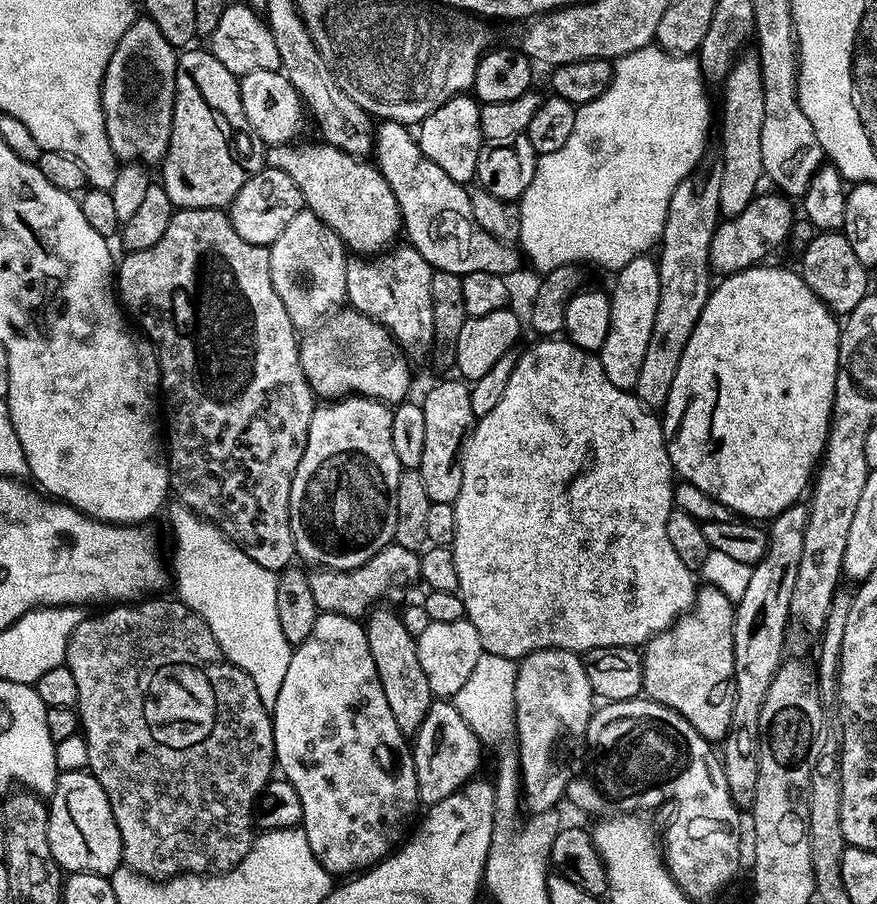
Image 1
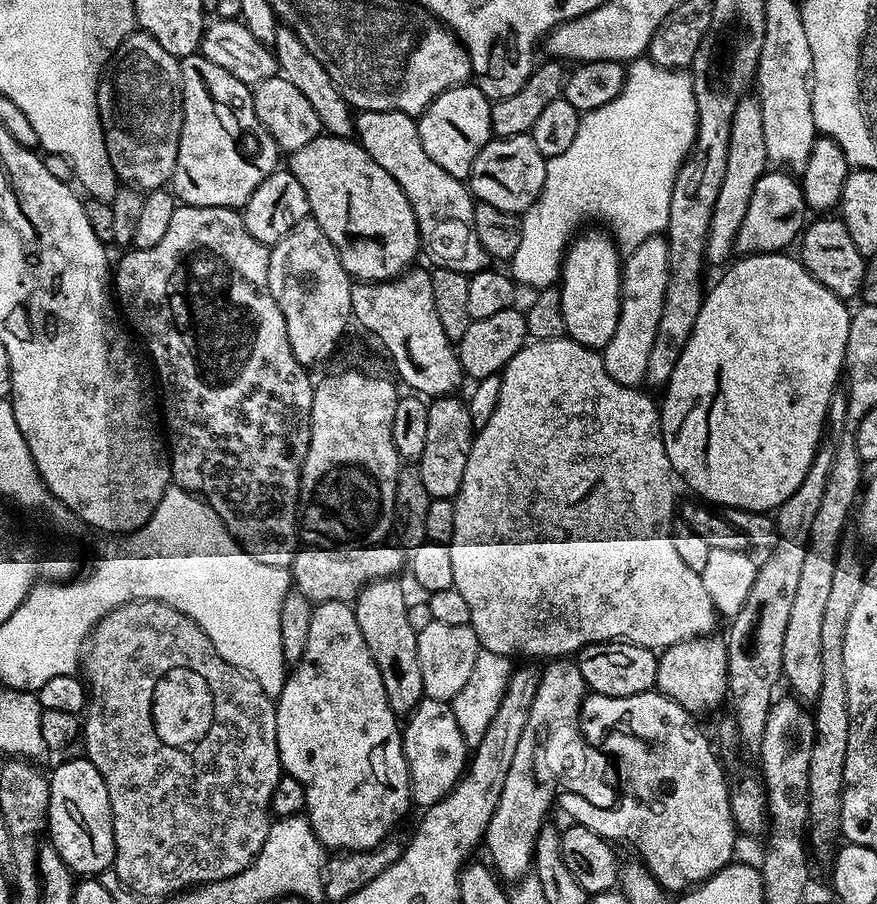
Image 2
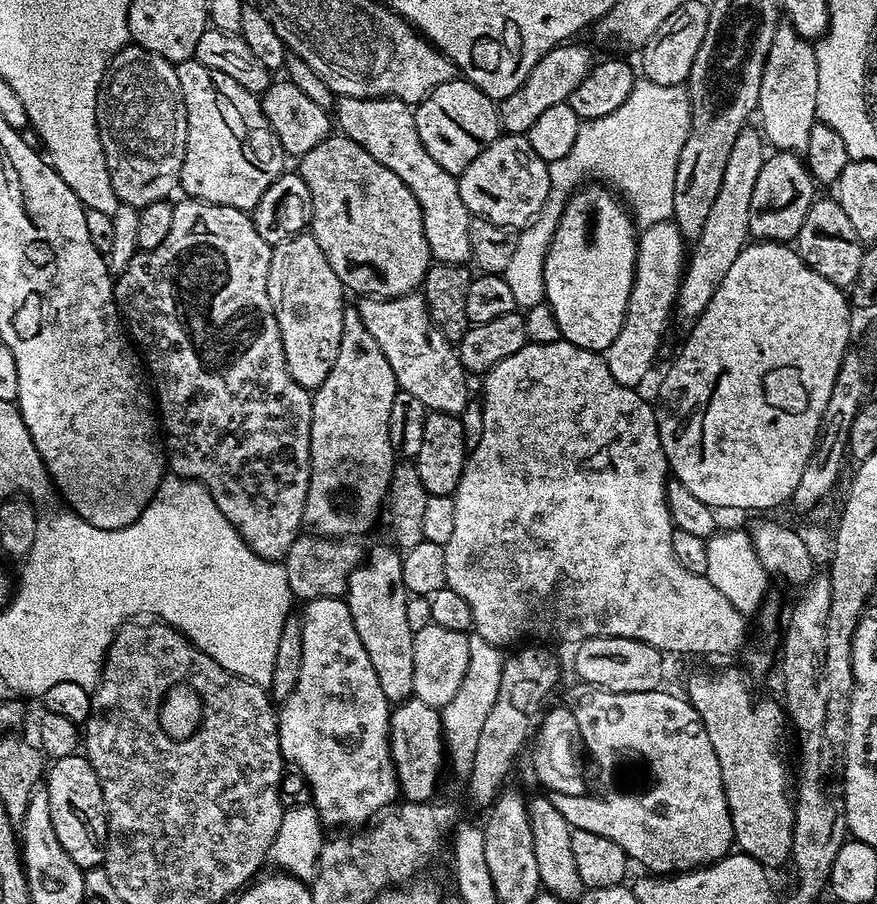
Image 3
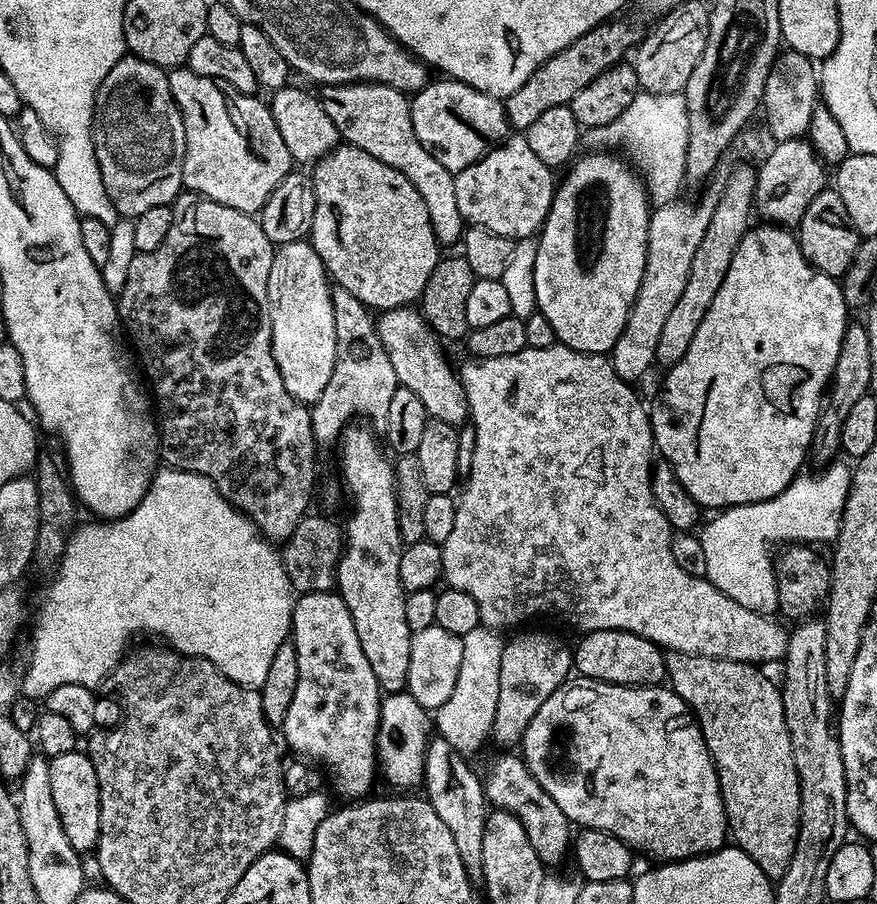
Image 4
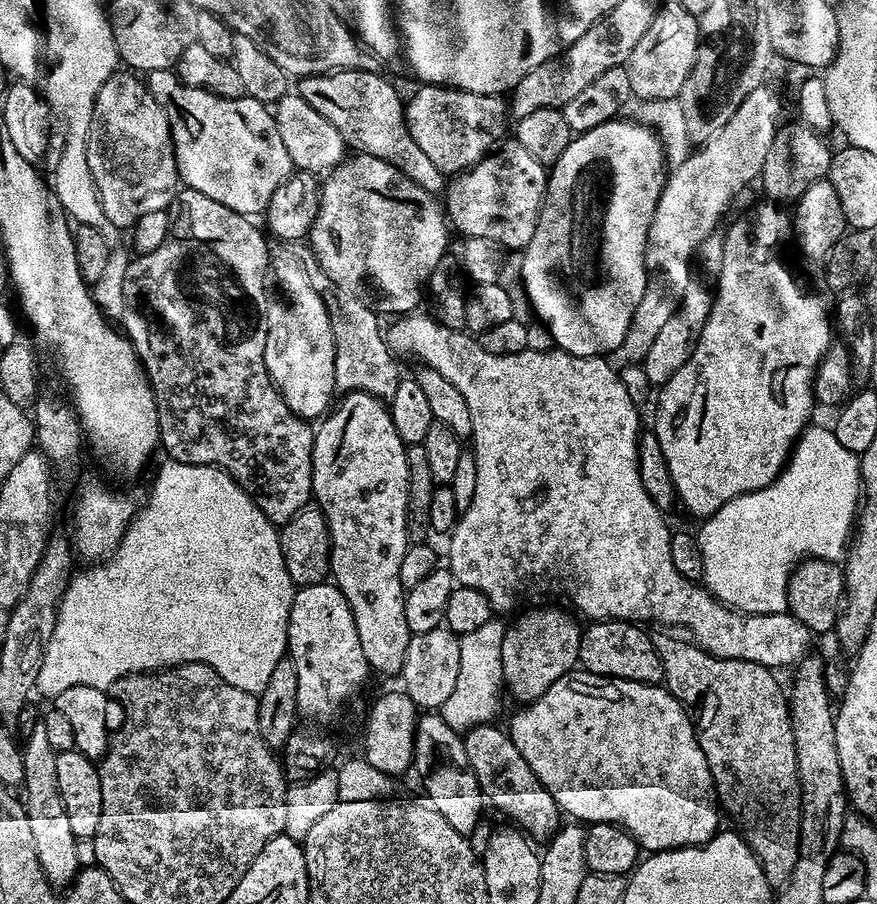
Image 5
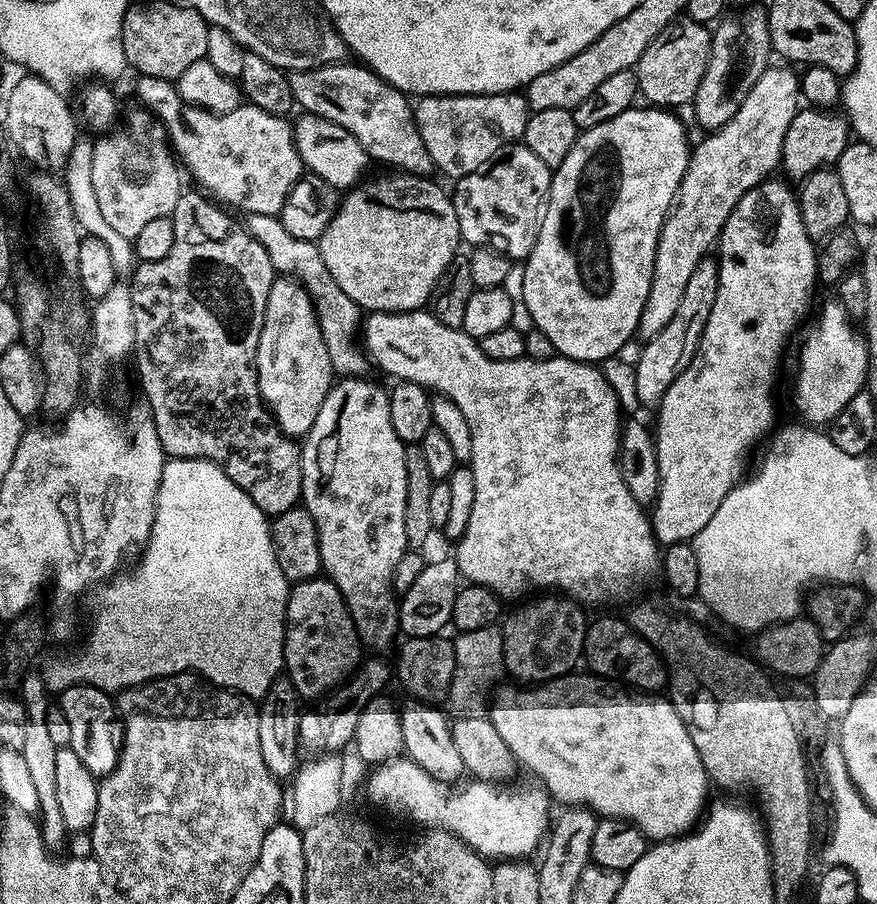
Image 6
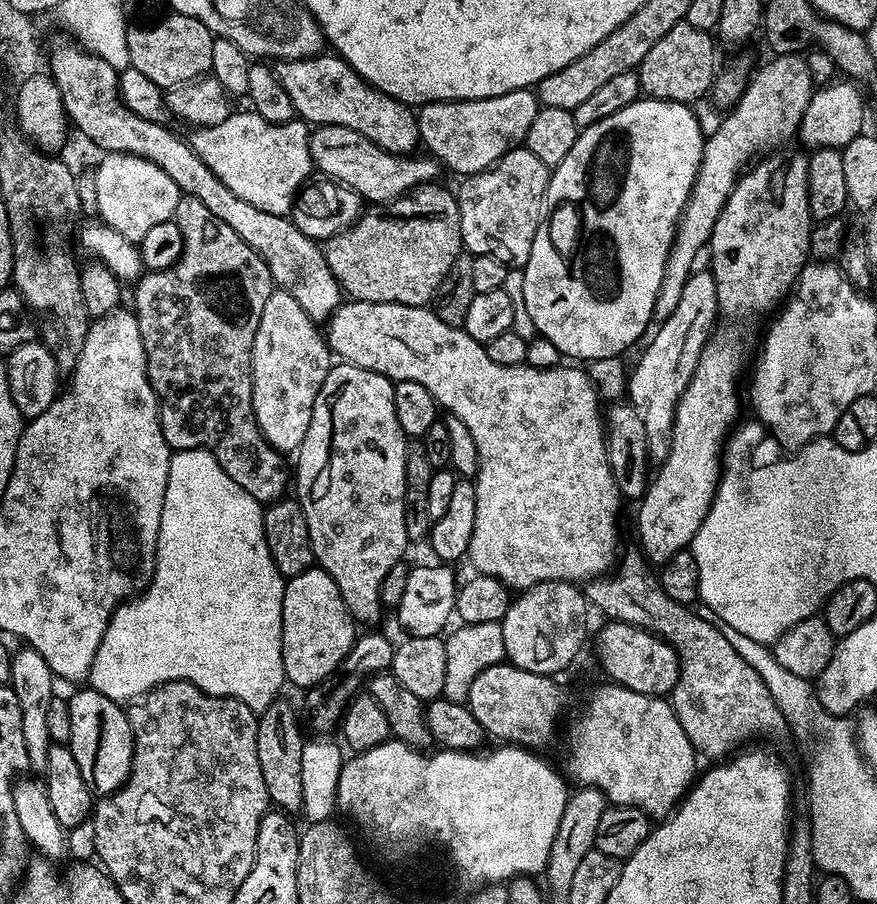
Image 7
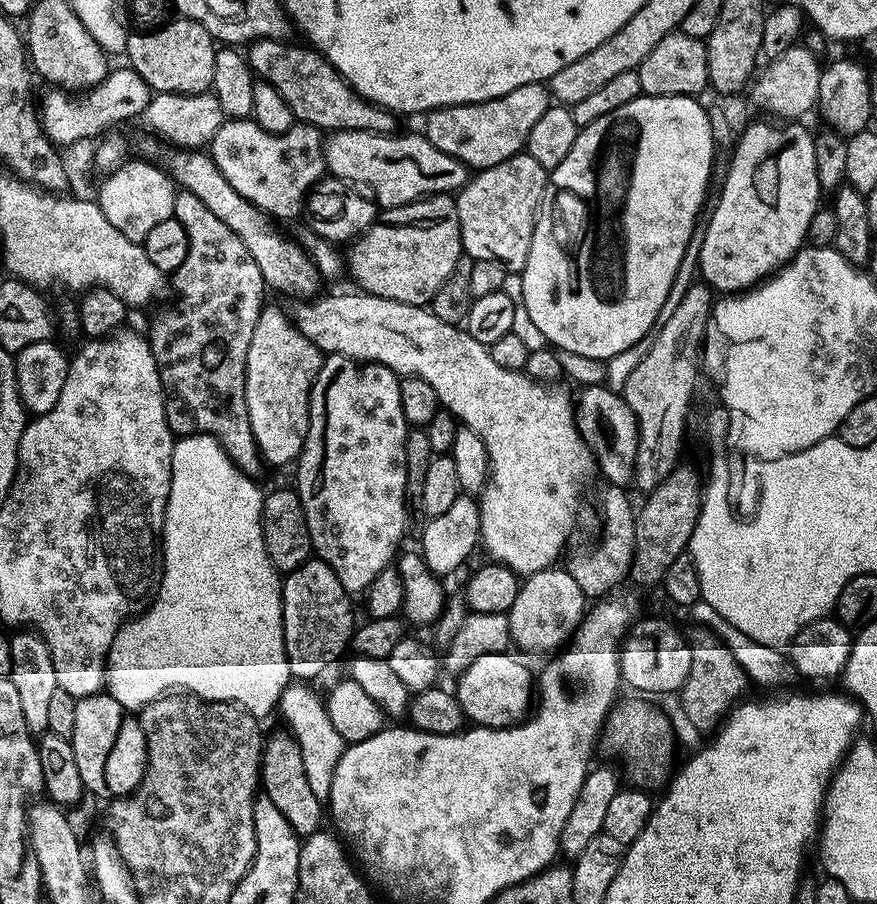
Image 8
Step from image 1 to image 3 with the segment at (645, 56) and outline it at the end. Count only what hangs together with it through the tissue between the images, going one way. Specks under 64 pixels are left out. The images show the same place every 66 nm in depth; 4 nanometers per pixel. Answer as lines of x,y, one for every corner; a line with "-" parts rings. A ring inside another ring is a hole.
677,91
673,96
676,96
673,100
654,101
652,108
625,106
614,110
614,114
606,114
606,118
583,121
578,130
578,138
574,138
574,146
571,148
570,154
566,154
566,158
558,158
549,163
550,190
548,200
542,206
542,210
535,220
520,232
518,246
514,249
510,266
506,266
506,270
502,274
504,280
510,282
510,290
514,294
517,309
527,310
545,303
544,259
556,233
560,216
568,204
569,196
585,182
603,182
607,187
619,193
625,205
630,209
630,215
637,229
643,230
655,224
667,224
672,220
674,174
678,166
678,154
682,154
682,146
686,142
692,121
687,91

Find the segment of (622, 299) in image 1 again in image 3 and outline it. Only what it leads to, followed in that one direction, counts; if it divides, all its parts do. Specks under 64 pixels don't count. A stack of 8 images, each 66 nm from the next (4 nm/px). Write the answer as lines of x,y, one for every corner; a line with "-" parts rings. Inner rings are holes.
675,223
655,224
639,233
634,282
630,286
630,298
626,302
626,318
622,322
622,330
618,330
618,338
614,338
608,351
603,353
614,382
627,388
639,389
640,383
647,378
648,371
660,352
668,319
673,319
676,296
680,293
680,279
685,267
686,241
684,235
676,229

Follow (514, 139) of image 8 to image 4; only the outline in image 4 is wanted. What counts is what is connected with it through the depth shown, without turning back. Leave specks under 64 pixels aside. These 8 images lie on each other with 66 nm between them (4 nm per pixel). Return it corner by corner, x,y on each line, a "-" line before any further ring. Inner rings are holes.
436,79
411,97
414,134
418,134
418,142
422,142
448,172
455,174
475,160
481,160
489,148
501,143
509,135
510,125
504,105
497,97
487,96
461,80

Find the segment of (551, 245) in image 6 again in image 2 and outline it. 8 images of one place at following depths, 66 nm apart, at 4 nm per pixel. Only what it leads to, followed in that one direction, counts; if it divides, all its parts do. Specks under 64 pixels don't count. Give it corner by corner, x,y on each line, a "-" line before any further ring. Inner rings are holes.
581,231
569,244
562,261
558,287
567,339
587,348
603,350
610,338
614,338
614,326
618,326
622,256
611,235
599,231

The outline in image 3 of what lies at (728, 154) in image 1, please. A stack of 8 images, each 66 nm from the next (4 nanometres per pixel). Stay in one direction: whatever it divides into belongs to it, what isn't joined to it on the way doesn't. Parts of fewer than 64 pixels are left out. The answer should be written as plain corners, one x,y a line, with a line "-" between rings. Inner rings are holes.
746,126
738,134
738,138
734,138
726,171
722,173
722,187
718,189
718,198
714,198
714,207
706,218
706,226
702,226
702,234
698,234
698,238
691,245
680,279
680,293
676,296
674,312
677,317
688,320
687,322
695,322
706,310
706,306
710,306
714,290
722,286
722,278
726,278
730,266
734,266
734,258
738,258
744,245
749,243
750,198
754,194
758,174
766,159
764,148
766,149
766,141
759,127

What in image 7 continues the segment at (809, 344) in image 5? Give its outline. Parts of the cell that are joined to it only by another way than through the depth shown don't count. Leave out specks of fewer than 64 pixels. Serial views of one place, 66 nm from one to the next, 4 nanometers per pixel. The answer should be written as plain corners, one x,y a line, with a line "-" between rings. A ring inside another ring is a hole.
776,150
757,159
750,170
745,171
734,186
718,222
714,222
710,241
710,271
718,290
721,317
748,320
763,312
771,313
792,291
800,271
809,263
808,243
814,221
808,201
808,156
803,151
784,151
-
719,332
709,339
708,345
702,350
698,366
678,402
670,454
659,465
657,472
660,473
651,477
644,496
638,501
638,544
649,565
665,564
674,558
674,554
685,551
698,534
715,500
721,476
722,449
726,437
737,423
736,415
740,412
742,392
736,389
736,379
744,368
743,342
732,340
728,332

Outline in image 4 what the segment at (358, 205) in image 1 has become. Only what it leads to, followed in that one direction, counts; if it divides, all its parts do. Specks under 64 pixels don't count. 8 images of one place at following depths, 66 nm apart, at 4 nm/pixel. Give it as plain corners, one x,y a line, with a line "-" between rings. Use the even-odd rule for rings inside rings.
346,143
316,161
310,175
316,199
310,243
318,258
322,258
329,277
339,287
350,290
370,310
415,305
426,290
426,282
430,282
430,274
434,274
434,266
442,259
442,245
434,234
430,210
426,210
422,194
414,190
410,178
394,170
394,166
378,162
374,154
366,154
366,150

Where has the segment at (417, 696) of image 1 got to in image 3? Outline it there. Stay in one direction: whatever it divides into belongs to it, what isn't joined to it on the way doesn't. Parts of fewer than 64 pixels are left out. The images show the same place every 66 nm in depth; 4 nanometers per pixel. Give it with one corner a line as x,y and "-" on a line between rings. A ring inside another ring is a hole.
380,544
377,548
368,548
366,559
350,574
346,599
350,618
354,618
354,630
358,630
358,638
362,638
362,646
366,646
366,654
370,658
370,666
374,666
374,674
378,674
378,686
382,686
382,694
386,694
389,705
403,704
413,699
414,690
414,642
410,621
406,618
406,602
409,593
402,582
402,556
395,547

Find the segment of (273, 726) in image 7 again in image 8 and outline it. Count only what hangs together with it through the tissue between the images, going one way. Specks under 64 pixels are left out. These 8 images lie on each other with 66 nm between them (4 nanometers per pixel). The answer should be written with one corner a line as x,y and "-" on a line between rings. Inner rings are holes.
281,730
272,737
265,739
260,753
260,788
263,795
278,806
279,812
290,822
290,826
296,832
297,836
303,838
312,836
321,831
322,824
320,819
325,819
325,805
314,794
310,781
306,778
306,766
302,762
302,750
298,742
292,737
291,732

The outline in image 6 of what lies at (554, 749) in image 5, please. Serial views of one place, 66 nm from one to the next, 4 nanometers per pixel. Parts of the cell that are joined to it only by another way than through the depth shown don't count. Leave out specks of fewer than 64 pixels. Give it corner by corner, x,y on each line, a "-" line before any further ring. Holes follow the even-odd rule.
587,674
588,676
576,675
557,676
555,680
546,680
535,686
516,686
520,688
497,687
495,689
495,692
497,691
496,701
493,702
492,709
490,709
490,704
486,717
494,724
499,737
506,742
513,752
517,765
524,767
525,764
537,776
533,777
539,781
553,801
561,800
561,805
564,806
590,808
600,818
625,820
627,824
638,826
638,830
642,830
642,834
648,837
649,841
674,840
678,836
691,832
693,828
701,823
702,817
705,815
706,805
709,803
708,788
710,789
710,781
706,770
702,766
702,758
698,758
698,750
694,750
694,742
690,742
690,734
686,730
682,718
678,718
672,701
660,694
629,690
616,682
601,682
592,674

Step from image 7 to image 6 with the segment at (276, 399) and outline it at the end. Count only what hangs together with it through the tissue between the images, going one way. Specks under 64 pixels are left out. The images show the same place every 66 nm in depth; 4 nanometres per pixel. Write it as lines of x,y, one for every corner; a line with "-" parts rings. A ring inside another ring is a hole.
287,274
277,275
266,298
266,314
256,351
256,377
260,396
264,399
264,407
272,413
272,418
281,432
293,438
307,436
310,426
314,426
314,418
318,418
318,406
322,406
326,394
332,388
334,369
330,362
330,354
326,354
326,342
318,326
312,299
304,291
299,280

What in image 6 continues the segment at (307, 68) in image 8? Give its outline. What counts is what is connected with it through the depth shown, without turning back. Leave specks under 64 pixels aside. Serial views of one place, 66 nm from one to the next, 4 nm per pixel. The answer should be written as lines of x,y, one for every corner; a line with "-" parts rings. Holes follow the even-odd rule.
348,63
323,64
321,68
291,73
288,81
296,104
304,107
301,109
305,113
321,116
342,126
342,130
350,130
373,161
397,164
400,167
397,169
404,174
431,177
434,165
426,142
422,142
422,134
418,134
413,101
363,63

